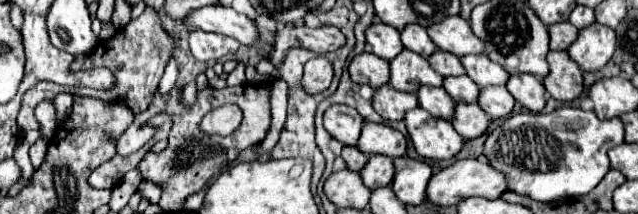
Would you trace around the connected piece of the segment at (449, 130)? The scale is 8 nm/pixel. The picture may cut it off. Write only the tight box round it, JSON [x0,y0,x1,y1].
[405,107,463,159]

